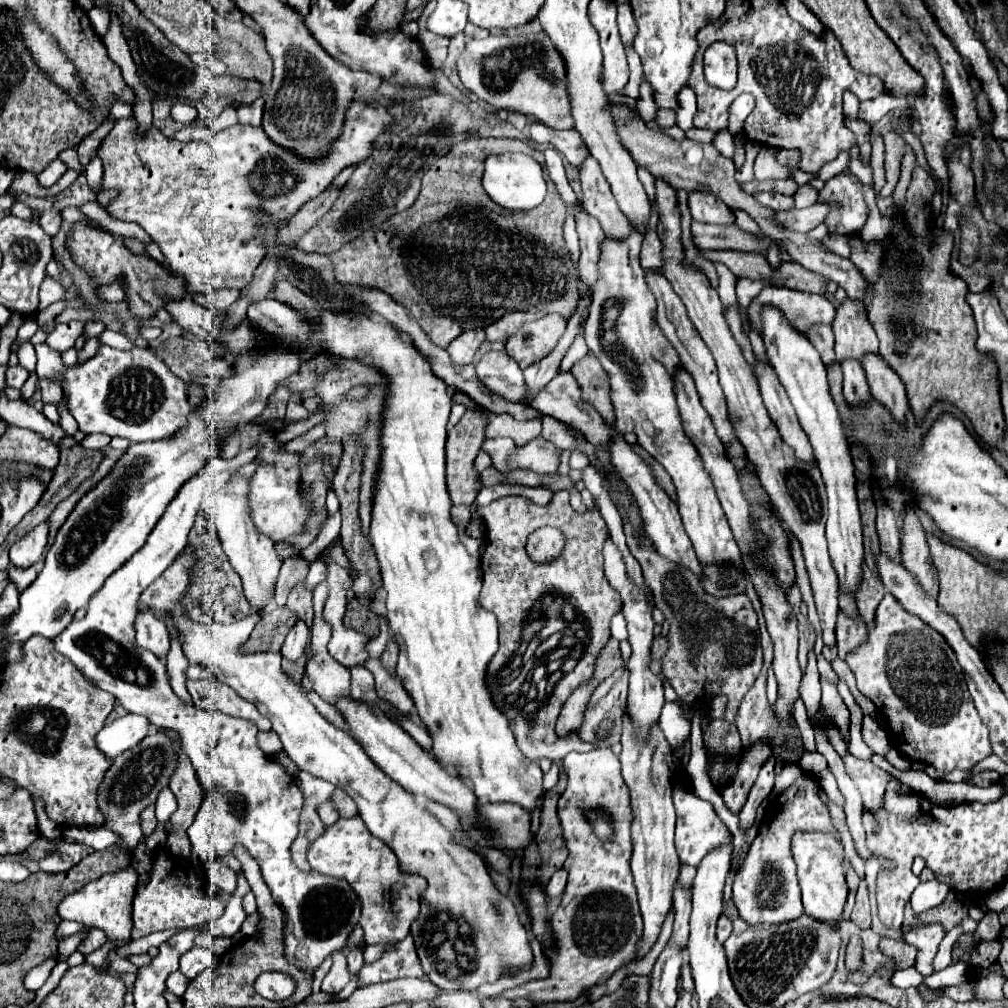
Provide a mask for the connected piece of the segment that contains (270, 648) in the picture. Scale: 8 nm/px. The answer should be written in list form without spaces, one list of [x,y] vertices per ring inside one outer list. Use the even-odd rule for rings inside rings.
[[[287,606],[275,608],[273,612],[265,614],[261,622],[253,628],[251,638],[243,646],[247,652],[279,652],[285,636],[297,622],[297,614],[291,612]]]

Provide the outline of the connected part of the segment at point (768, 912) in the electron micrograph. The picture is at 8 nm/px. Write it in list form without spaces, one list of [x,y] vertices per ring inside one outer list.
[[[799,776],[797,782],[789,790],[777,794],[771,808],[767,808],[759,834],[753,840],[733,884],[733,902],[741,920],[749,924],[777,924],[789,922],[803,914],[801,890],[791,854],[791,836],[795,830],[827,830],[839,838],[825,804],[817,798],[815,784],[817,780],[813,776]]]

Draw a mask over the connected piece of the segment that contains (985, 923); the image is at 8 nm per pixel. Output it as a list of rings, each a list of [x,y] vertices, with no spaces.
[[[989,911],[978,923],[974,933],[975,942],[996,940],[1003,929],[996,912]]]

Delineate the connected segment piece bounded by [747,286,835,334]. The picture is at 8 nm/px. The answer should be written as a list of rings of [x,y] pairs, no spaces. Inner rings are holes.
[[[767,286],[761,290],[761,294],[757,298],[753,298],[747,314],[749,314],[749,322],[753,326],[753,330],[757,330],[759,334],[763,332],[761,326],[761,308],[763,306],[775,306],[779,308],[785,318],[789,322],[795,324],[795,328],[799,332],[805,334],[803,330],[803,320],[809,322],[809,328],[813,328],[815,324],[831,324],[835,318],[835,306],[825,300],[823,296],[815,296],[809,292],[797,292],[791,288],[777,288],[777,286]]]

